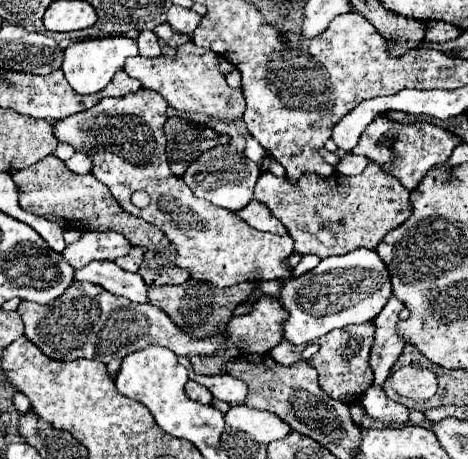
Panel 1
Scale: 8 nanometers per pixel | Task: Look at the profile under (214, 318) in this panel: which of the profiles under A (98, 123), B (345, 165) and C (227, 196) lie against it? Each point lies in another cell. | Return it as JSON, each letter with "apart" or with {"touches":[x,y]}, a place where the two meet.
{"A":{"touches":[218,286]},"B":"apart","C":"apart"}

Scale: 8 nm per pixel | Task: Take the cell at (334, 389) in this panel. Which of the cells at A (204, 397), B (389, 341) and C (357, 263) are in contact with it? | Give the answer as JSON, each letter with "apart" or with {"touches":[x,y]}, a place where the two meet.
{"A":"apart","B":{"touches":[369,353]},"C":{"touches":[342,328]}}

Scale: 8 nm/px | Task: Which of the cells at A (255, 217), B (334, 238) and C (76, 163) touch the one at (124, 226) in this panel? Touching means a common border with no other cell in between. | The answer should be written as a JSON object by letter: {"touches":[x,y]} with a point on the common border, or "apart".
{"A":"apart","B":"apart","C":{"touches":[75,172]}}

